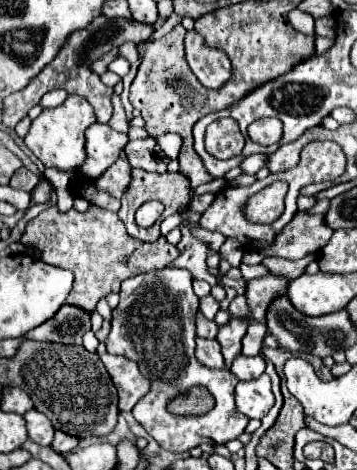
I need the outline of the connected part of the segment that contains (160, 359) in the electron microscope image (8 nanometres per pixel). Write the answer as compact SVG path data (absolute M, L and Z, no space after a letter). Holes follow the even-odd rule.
M161 268L147 272L143 276L127 278L121 284L121 300L131 298L129 308L115 308L111 318L111 332L105 346L111 354L121 354L135 360L151 380L151 390L143 396L135 408L135 420L159 442L161 448L171 452L187 452L203 442L225 444L239 438L249 418L235 408L233 390L237 378L229 370L211 370L197 362L195 358L195 312L199 308L199 298L191 288L191 272L183 268ZM191 386L207 386L215 398L215 408L205 416L173 416L167 412L167 400L187 392Z

